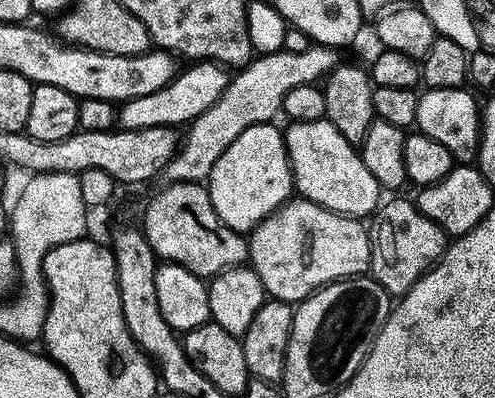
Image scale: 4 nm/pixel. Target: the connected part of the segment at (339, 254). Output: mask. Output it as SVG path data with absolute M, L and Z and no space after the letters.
M293 199L288 202L284 208L279 209L277 213L273 213L271 217L267 217L257 229L253 229L250 234L250 265L256 270L257 275L262 279L264 290L268 292L269 298L273 301L285 301L293 307L299 306L301 303L312 297L319 289L324 289L327 285L332 285L336 281L347 281L350 277L363 277L372 268L372 239L367 228L364 229L359 220L354 217L343 217L334 211L326 211L326 207L318 207L314 203L303 199Z

